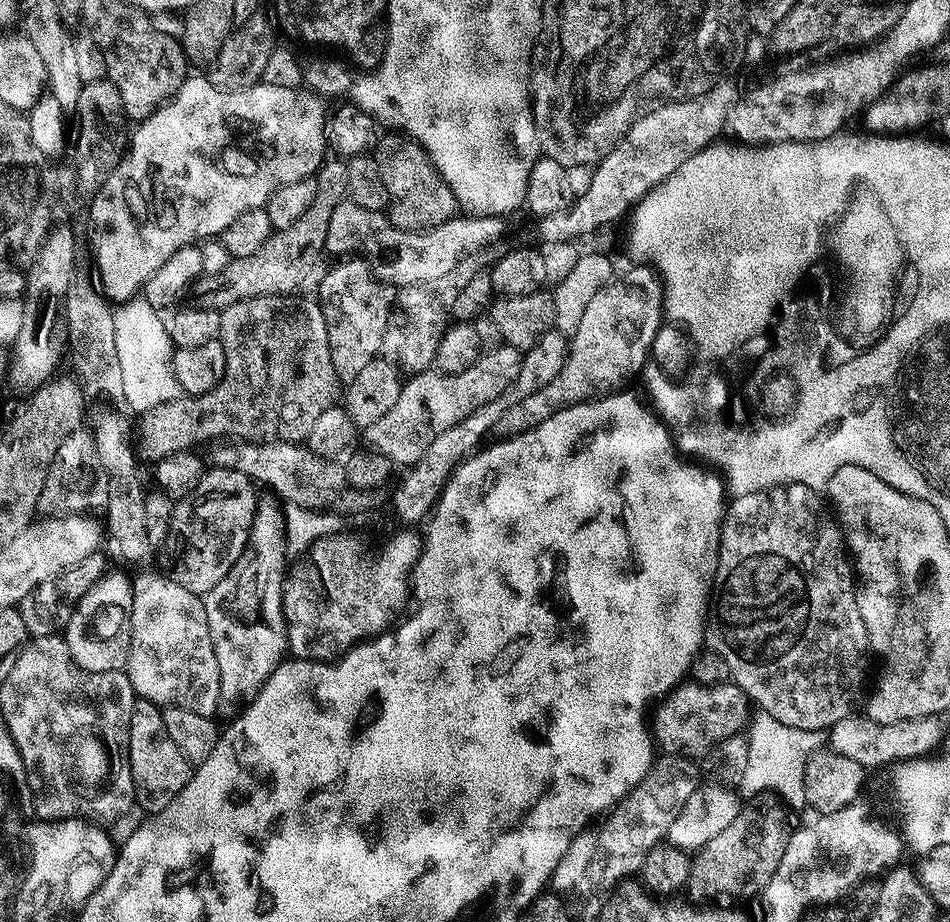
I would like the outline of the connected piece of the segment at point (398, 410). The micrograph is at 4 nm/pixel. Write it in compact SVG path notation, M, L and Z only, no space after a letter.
M501 346L485 351L474 366L461 372L427 370L411 375L401 387L398 402L394 402L394 406L390 406L390 410L386 410L386 414L382 414L382 418L366 430L366 436L372 443L369 445L381 455L391 458L393 465L418 463L438 434L458 426L458 422L470 418L475 411L507 391L518 374L521 359L521 349Z

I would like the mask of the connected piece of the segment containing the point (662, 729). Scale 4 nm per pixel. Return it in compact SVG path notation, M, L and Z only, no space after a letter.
M681 682L656 706L656 713L653 716L651 713L650 716L650 732L659 751L689 758L707 757L718 742L728 736L743 733L750 720L748 695L735 682L723 684Z

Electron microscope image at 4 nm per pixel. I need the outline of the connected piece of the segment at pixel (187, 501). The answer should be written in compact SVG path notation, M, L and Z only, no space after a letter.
M209 467L202 479L197 482L196 491L183 497L173 510L171 531L175 535L180 535L180 552L184 555L176 560L175 579L183 582L187 588L199 590L204 594L214 590L216 581L226 576L230 566L234 566L234 562L246 546L248 526L252 523L252 516L256 513L257 499L257 485L246 474L238 474L238 470L229 468Z

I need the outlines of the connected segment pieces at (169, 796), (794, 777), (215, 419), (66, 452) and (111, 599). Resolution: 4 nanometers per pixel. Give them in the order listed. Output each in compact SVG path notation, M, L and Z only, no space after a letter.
M137 699L130 714L131 778L135 786L136 804L147 815L160 813L181 792L189 781L192 766L179 753L178 746L166 731L163 711L159 705Z
M760 710L751 717L746 728L746 735L750 754L746 758L744 771L738 776L739 791L745 797L756 796L759 792L778 792L784 796L803 797L804 764L813 752L821 747L821 733L786 726L770 713Z
M285 294L283 296L255 296L246 298L242 302L234 302L226 306L220 312L220 341L224 343L224 353L226 354L226 366L218 386L201 396L181 395L179 400L162 402L149 409L139 417L140 433L134 436L134 448L141 461L149 460L155 462L166 458L175 452L187 452L195 449L196 444L204 444L207 440L223 441L227 438L232 442L251 442L253 444L267 444L270 440L281 440L287 444L300 444L307 441L310 429L314 427L314 422L325 411L330 410L337 403L342 392L342 385L338 374L334 374L334 362L330 359L330 338L326 338L326 318L322 314L319 303L315 299L299 300L299 295Z
M78 427L58 446L58 454L54 454L54 462L50 462L38 509L44 514L82 514L96 510L92 508L103 509L107 501L107 482L96 461L95 439L87 427Z
M111 572L86 590L84 597L73 607L62 632L74 662L82 666L82 670L114 672L128 659L133 581L124 572Z

